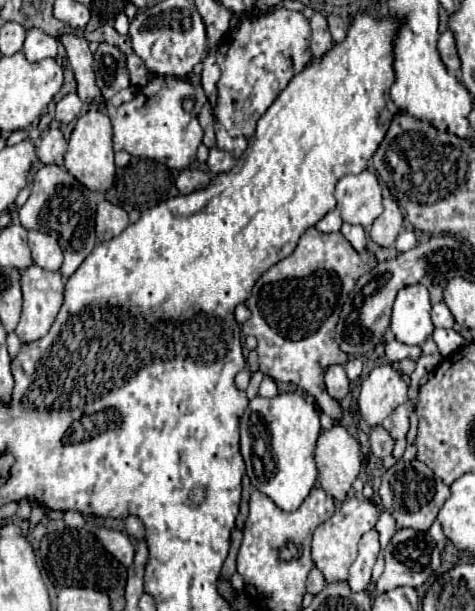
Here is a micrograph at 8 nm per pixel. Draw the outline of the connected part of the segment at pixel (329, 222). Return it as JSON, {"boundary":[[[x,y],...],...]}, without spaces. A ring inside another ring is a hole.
{"boundary":[[[338,208],[330,210],[330,212],[316,224],[316,228],[318,228],[320,232],[338,232],[340,226],[342,226],[342,218],[340,218]]]}

